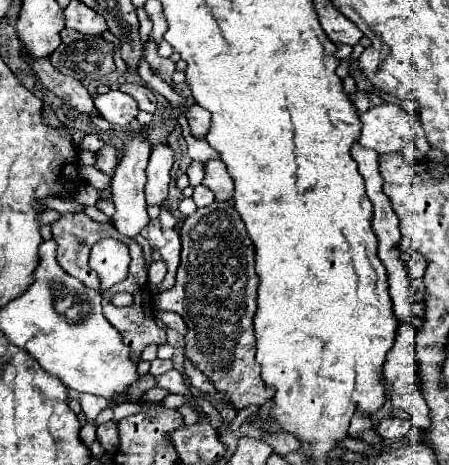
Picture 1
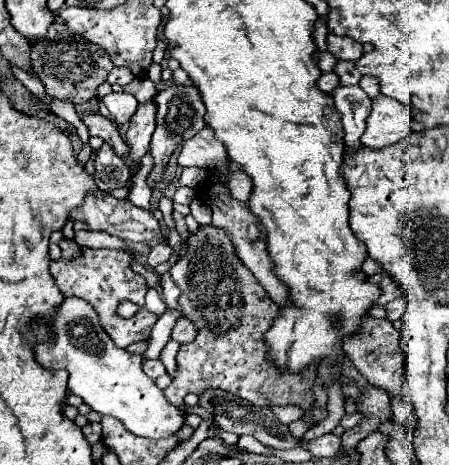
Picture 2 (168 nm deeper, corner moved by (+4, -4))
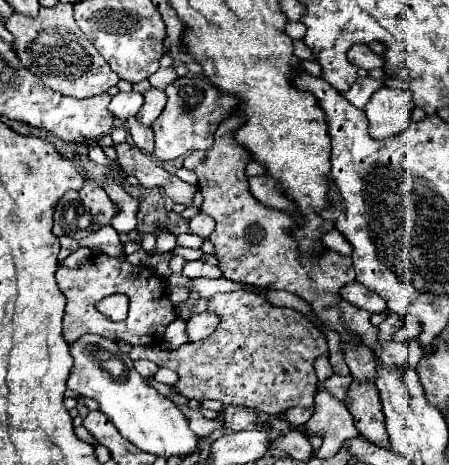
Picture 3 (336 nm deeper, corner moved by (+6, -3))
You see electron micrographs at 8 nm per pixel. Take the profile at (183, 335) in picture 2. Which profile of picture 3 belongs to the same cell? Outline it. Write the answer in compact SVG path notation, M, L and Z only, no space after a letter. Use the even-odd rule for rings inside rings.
M205 311L205 313L193 315L193 317L187 321L187 329L185 329L185 333L187 333L189 341L201 341L201 339L209 337L209 335L215 331L217 323L219 323L217 315Z

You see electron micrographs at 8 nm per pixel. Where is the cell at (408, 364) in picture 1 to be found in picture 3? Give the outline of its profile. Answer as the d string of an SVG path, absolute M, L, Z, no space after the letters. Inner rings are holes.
M241 117L225 119L217 129L213 147L205 151L191 151L183 161L183 167L191 169L199 177L197 185L203 195L201 211L211 215L217 223L215 231L209 235L209 241L215 247L213 255L223 277L265 289L285 289L307 301L313 309L315 319L325 329L351 337L355 343L371 349L383 367L405 367L407 343L381 343L377 333L379 329L369 321L371 313L349 305L339 295L341 287L355 281L351 257L343 257L331 249L315 257L301 255L295 239L289 235L289 229L293 225L291 217L285 211L267 209L251 197L245 175L245 165L251 161L251 155L247 155L247 151L241 149L233 139L233 131L241 123Z

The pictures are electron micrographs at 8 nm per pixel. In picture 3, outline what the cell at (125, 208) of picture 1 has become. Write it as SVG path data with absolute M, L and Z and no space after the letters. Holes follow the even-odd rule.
M151 87L149 91L145 91L143 97L145 97L145 103L143 103L143 107L139 109L137 119L139 119L139 123L143 123L143 125L151 125L151 123L159 117L159 113L163 111L167 97L165 97L163 91L153 89L153 87Z

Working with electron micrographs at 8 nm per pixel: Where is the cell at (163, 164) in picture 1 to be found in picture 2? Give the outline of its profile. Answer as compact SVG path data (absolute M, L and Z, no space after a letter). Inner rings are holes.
M189 82L189 84L169 84L165 86L157 96L155 96L155 102L157 102L157 128L153 132L153 140L151 140L151 156L155 160L155 166L153 166L153 172L151 172L151 180L149 186L155 186L155 182L159 182L157 178L161 176L161 172L165 170L167 166L167 160L169 156L173 154L173 150L183 142L187 140L189 136L195 136L197 132L201 132L207 122L205 122L205 104L199 96L199 90Z

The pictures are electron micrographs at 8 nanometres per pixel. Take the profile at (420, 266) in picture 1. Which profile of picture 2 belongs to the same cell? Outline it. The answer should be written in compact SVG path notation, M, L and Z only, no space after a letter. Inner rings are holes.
M379 272L379 274L375 274L375 276L369 276L369 282L375 282L375 284L381 288L381 292L383 292L383 294L379 296L379 302L375 302L375 304L379 304L379 306L385 306L387 302L391 302L391 300L395 300L395 298L401 296L399 286L395 286L393 280L391 280L385 272Z

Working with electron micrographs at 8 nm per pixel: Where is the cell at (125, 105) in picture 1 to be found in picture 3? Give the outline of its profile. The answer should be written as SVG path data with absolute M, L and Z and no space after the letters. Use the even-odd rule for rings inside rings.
M131 91L131 93L117 93L111 99L111 103L109 103L109 111L117 119L125 121L129 117L135 117L137 111L141 109L141 105L143 105L143 95L141 93L135 93L135 91Z

